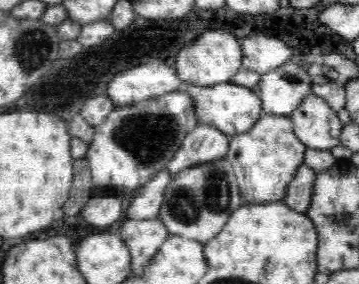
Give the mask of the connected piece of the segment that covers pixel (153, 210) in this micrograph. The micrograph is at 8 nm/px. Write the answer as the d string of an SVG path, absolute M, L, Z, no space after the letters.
M168 169L159 171L155 178L150 179L147 185L137 191L137 197L131 201L127 209L127 217L131 219L157 218L171 181L173 181L173 174Z

